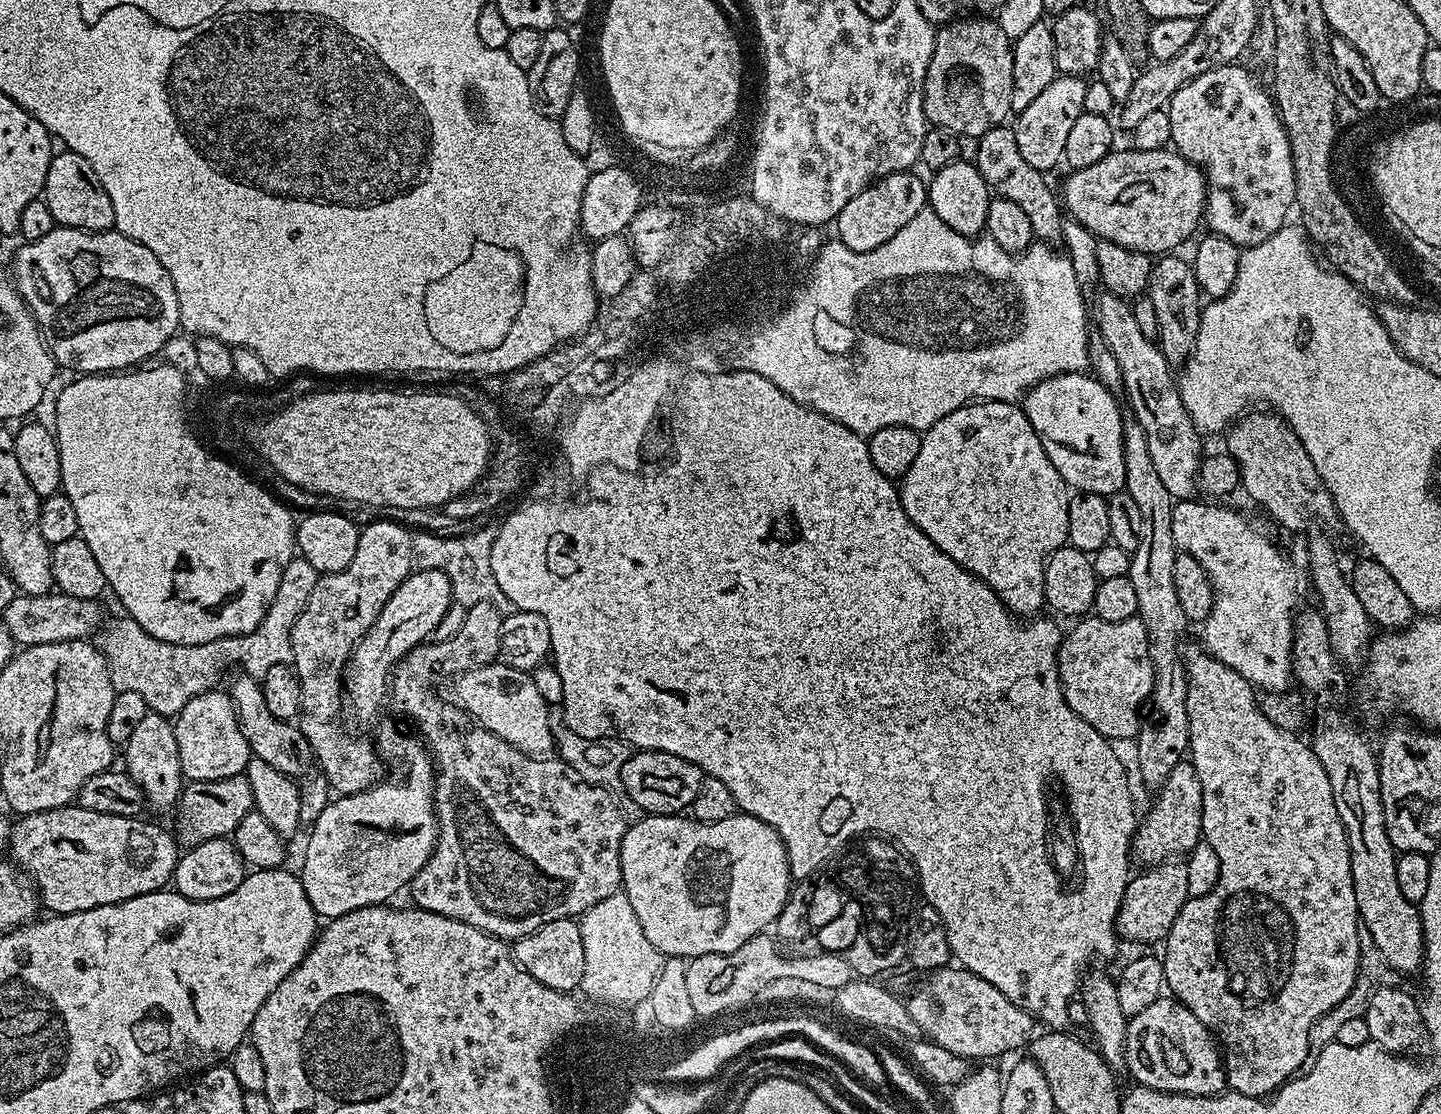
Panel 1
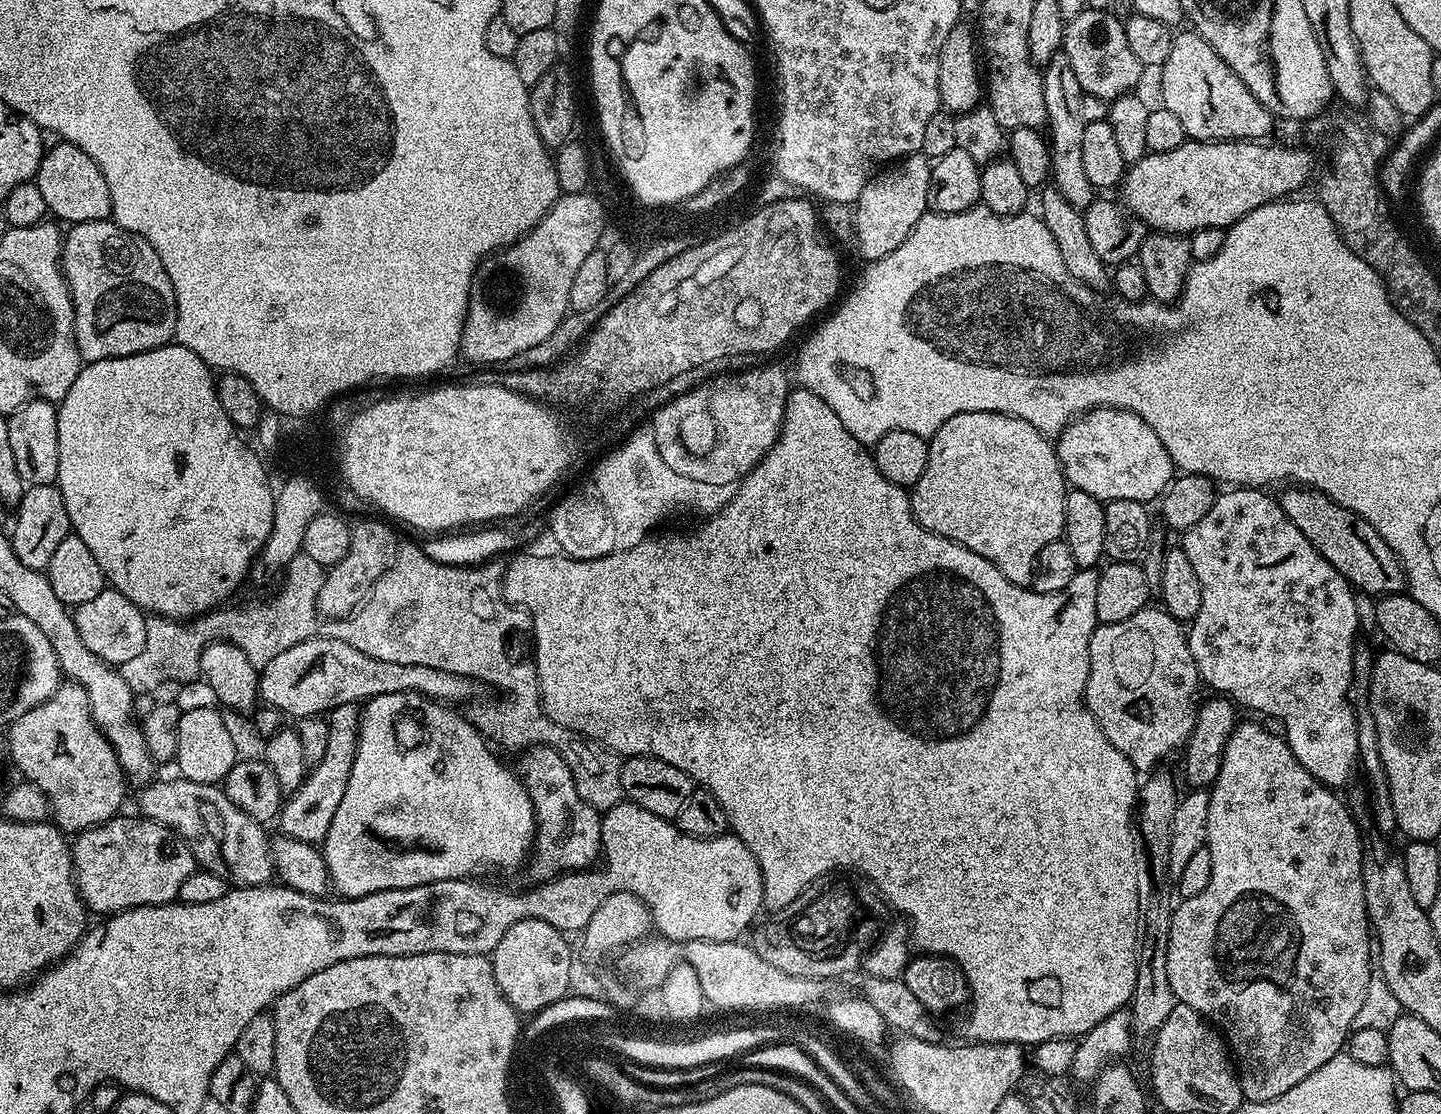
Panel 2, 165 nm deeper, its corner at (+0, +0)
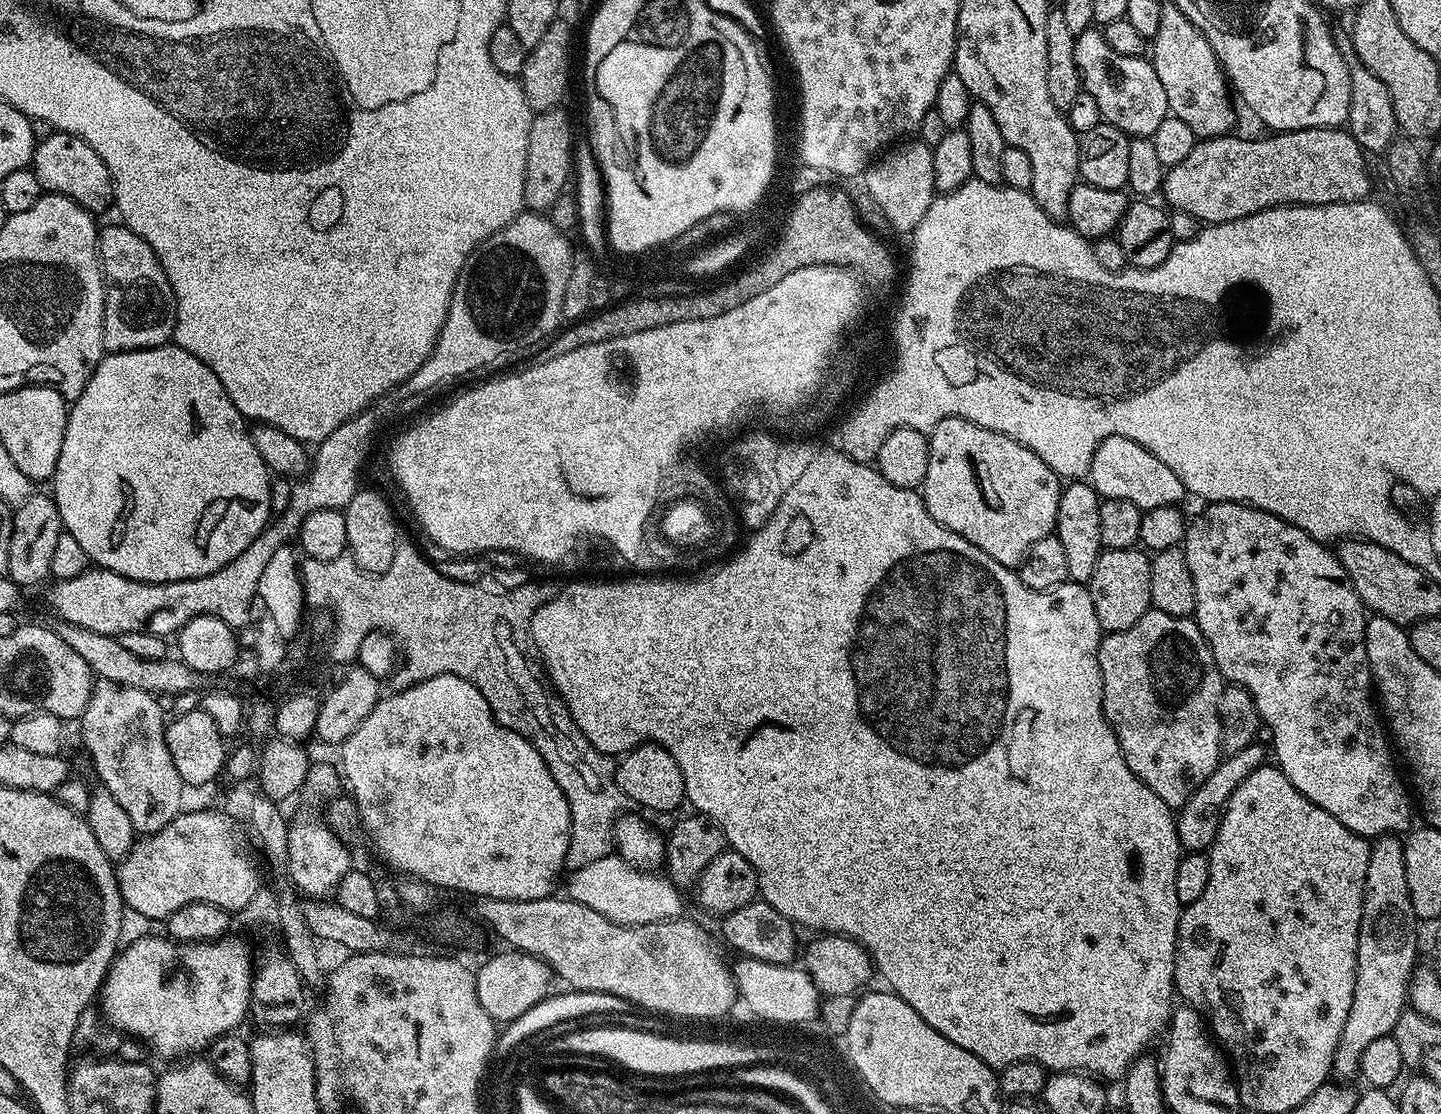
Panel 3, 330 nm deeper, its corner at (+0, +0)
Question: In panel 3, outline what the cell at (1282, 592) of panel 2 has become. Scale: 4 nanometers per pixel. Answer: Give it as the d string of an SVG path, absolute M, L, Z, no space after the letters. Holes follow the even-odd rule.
M1223 500L1201 508L1204 509L1196 517L1191 517L1182 545L1186 554L1186 563L1190 565L1190 575L1194 578L1194 594L1196 595L1194 619L1196 625L1202 630L1214 654L1214 662L1224 675L1225 681L1228 684L1240 685L1254 698L1254 706L1258 710L1263 727L1266 732L1268 728L1269 734L1272 735L1272 748L1276 751L1275 767L1280 768L1282 774L1286 774L1286 778L1294 782L1296 789L1306 798L1310 798L1310 802L1314 802L1314 806L1322 806L1326 814L1334 814L1334 818L1338 818L1338 822L1342 822L1342 826L1346 826L1354 834L1365 838L1375 838L1407 833L1413 823L1411 820L1414 800L1406 784L1404 789L1404 784L1396 773L1398 760L1394 755L1394 748L1386 735L1385 725L1374 707L1372 667L1368 664L1364 641L1366 609L1364 603L1360 601L1360 595L1354 590L1352 580L1346 574L1339 555L1333 549L1332 552L1328 549L1331 547L1325 546L1310 534L1306 534L1306 530L1298 530L1298 526L1266 510L1253 508L1250 504L1235 504Z

